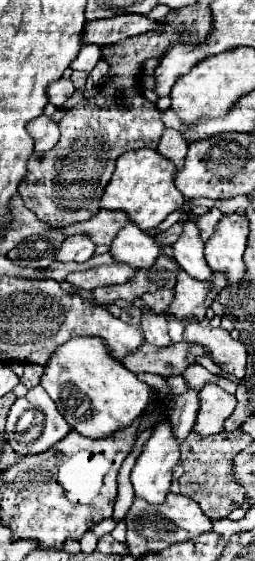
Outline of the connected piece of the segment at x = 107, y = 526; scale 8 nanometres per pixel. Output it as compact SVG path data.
M108 518L100 523L93 526L92 532L95 534L96 538L99 540L103 535L110 533L113 531L113 529L116 526L116 522L113 520L113 518Z

